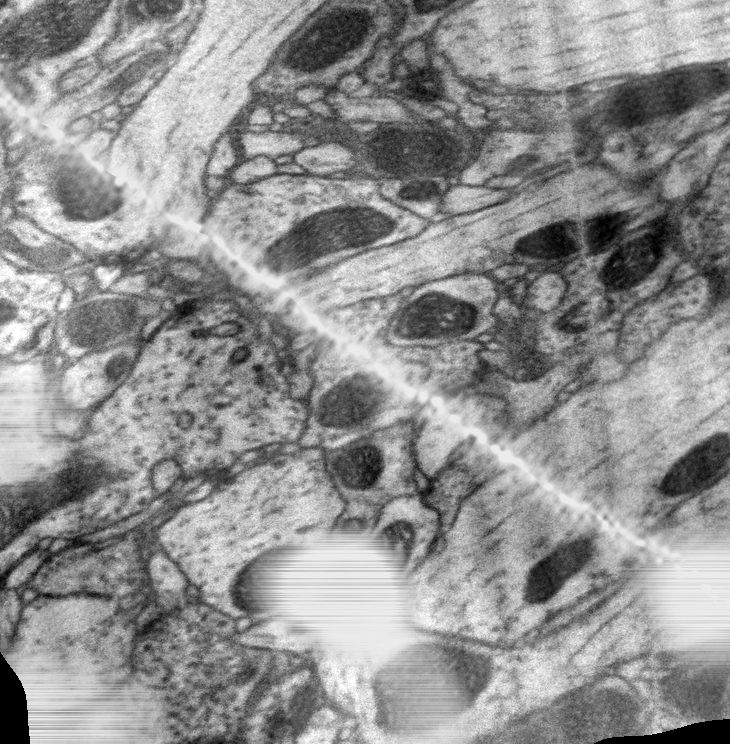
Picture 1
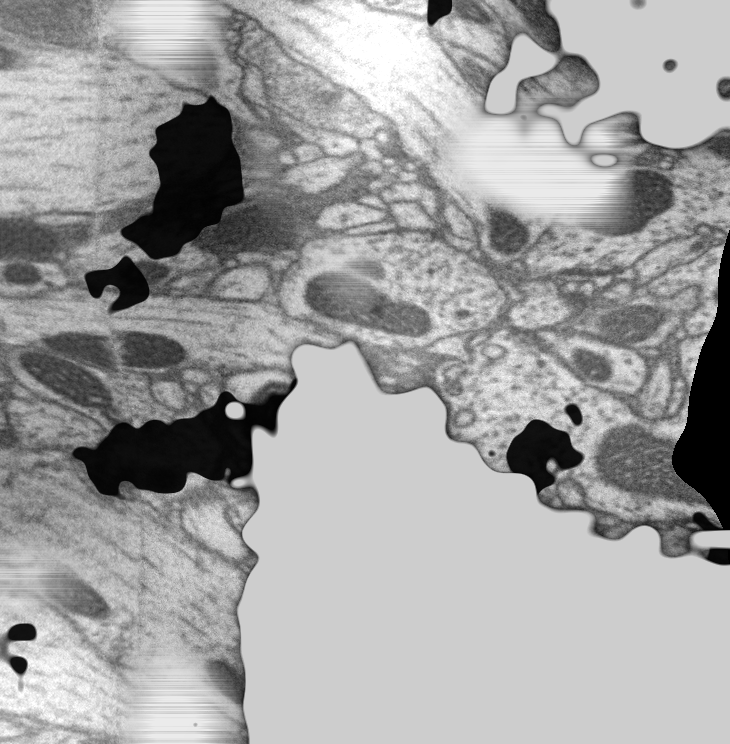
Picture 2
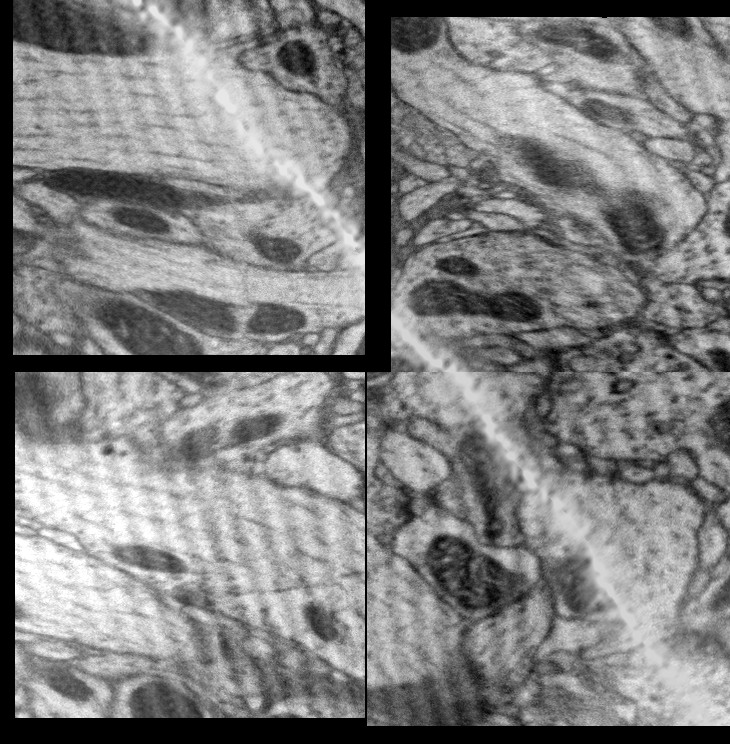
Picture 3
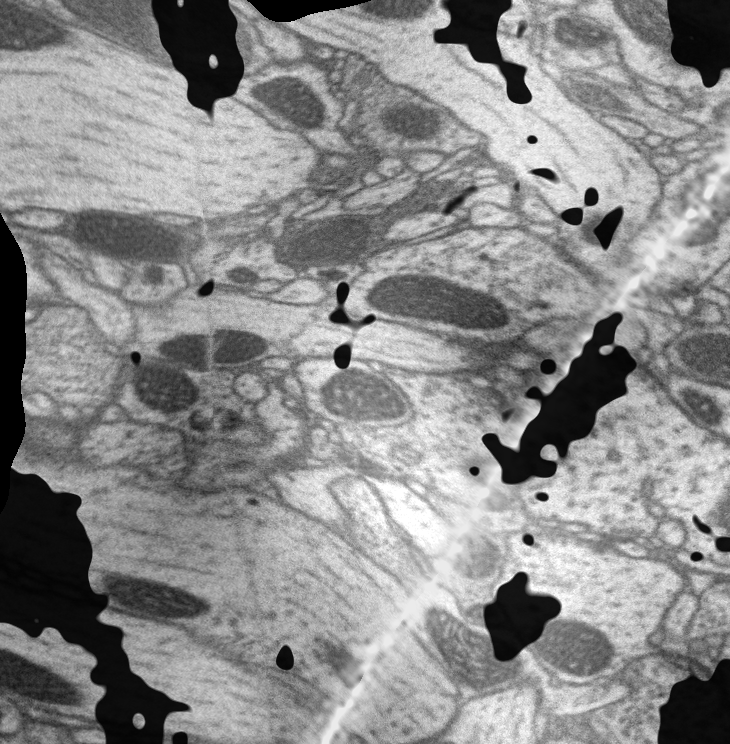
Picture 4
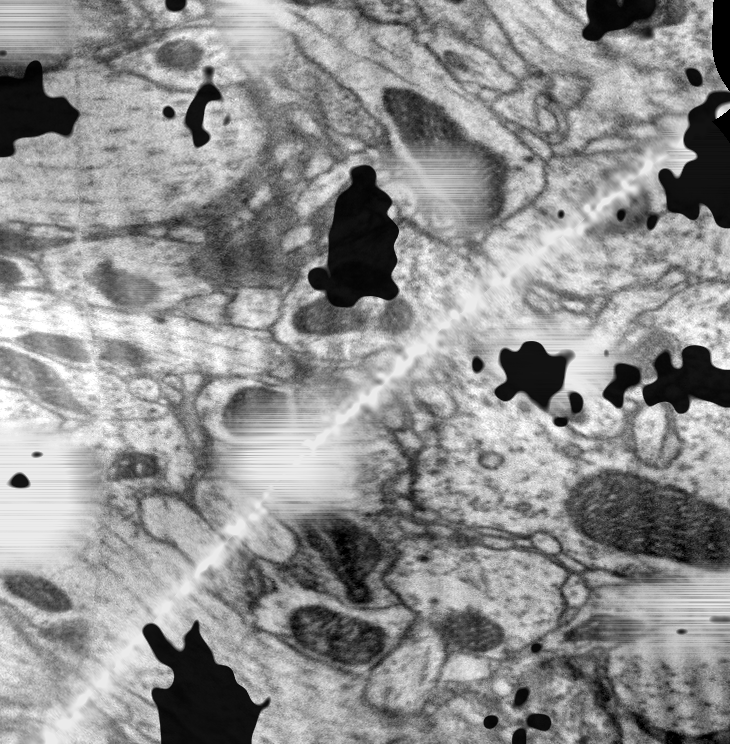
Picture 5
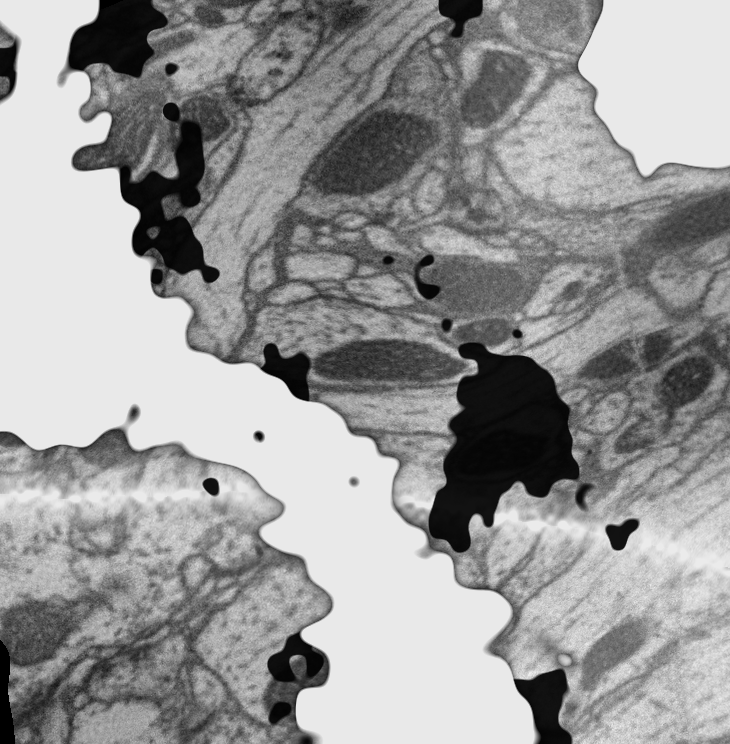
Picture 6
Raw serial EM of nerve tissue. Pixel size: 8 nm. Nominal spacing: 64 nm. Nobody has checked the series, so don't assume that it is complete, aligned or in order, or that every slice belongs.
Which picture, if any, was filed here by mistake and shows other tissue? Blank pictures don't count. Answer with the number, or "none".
none

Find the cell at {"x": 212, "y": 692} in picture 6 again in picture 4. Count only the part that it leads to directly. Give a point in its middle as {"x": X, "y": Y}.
{"x": 679, "y": 615}

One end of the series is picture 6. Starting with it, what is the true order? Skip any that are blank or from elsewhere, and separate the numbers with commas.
6, 1, 4, 2, 3, 5

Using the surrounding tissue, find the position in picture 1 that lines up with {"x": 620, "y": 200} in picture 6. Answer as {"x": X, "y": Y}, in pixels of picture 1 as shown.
{"x": 574, "y": 78}

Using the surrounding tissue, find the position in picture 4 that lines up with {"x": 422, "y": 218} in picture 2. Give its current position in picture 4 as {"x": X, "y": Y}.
{"x": 498, "y": 214}

